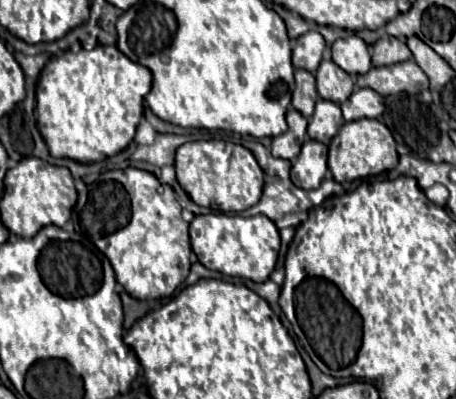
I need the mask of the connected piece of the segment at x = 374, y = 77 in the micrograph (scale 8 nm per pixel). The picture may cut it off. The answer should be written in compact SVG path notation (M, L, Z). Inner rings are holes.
M403 61L387 67L373 67L365 75L357 77L357 87L371 87L381 95L395 93L421 93L429 87L429 79L423 69L413 61Z

